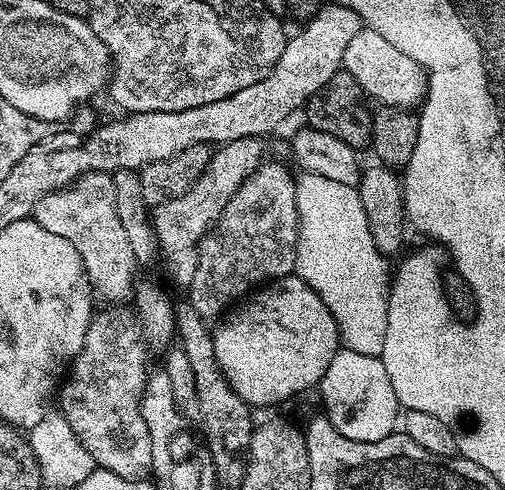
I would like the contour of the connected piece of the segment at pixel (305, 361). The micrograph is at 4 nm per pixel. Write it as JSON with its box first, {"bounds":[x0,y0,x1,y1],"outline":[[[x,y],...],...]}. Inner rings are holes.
{"bounds":[212,275,342,407],"outline":[[[296,275],[280,277],[278,281],[260,286],[252,296],[242,300],[221,323],[218,329],[212,330],[215,359],[235,395],[239,395],[250,407],[277,405],[308,389],[316,390],[323,375],[327,375],[327,367],[331,367],[331,359],[335,359],[342,348],[341,332],[335,323],[335,315],[327,311],[315,291],[311,291],[311,287],[307,287],[307,283],[303,283],[303,279]]]}

